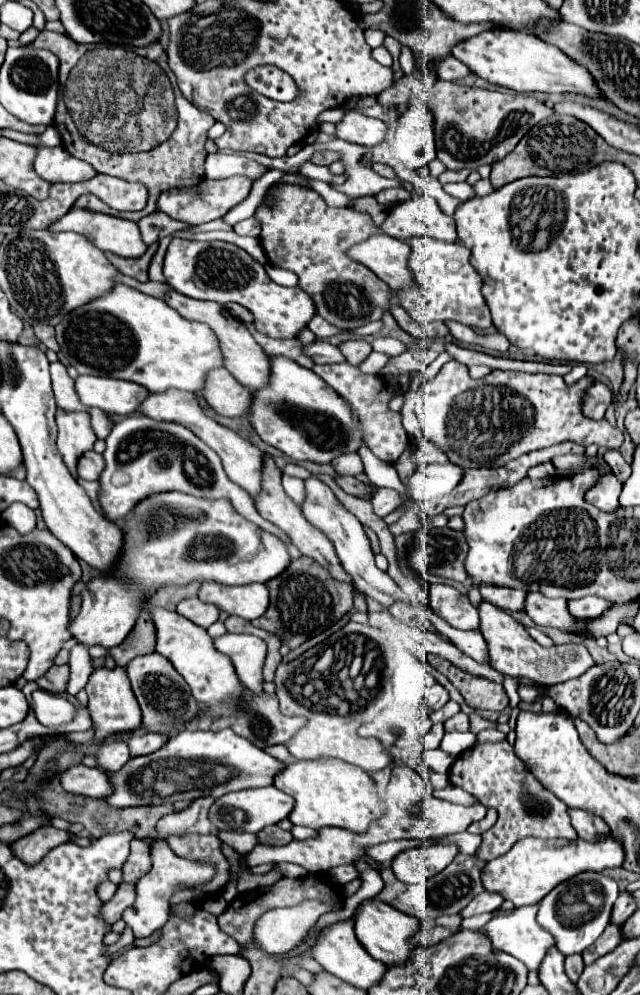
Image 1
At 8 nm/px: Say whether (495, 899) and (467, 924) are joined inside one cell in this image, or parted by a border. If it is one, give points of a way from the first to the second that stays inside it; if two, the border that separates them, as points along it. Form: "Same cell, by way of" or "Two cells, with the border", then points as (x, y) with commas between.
Two cells, with the border (463, 919), (471, 918), (473, 916), (485, 913), (495, 914)

